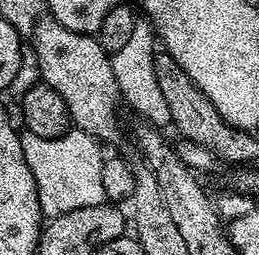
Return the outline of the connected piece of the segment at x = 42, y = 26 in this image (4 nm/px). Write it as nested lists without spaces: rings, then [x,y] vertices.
[[[42,18],[34,28],[32,45],[39,60],[41,83],[64,98],[73,127],[87,132],[103,145],[116,143],[122,136],[122,128],[118,125],[122,92],[116,74],[112,74],[110,56],[99,46],[97,39],[85,32],[68,30],[68,26],[60,26],[60,22],[52,18]]]

